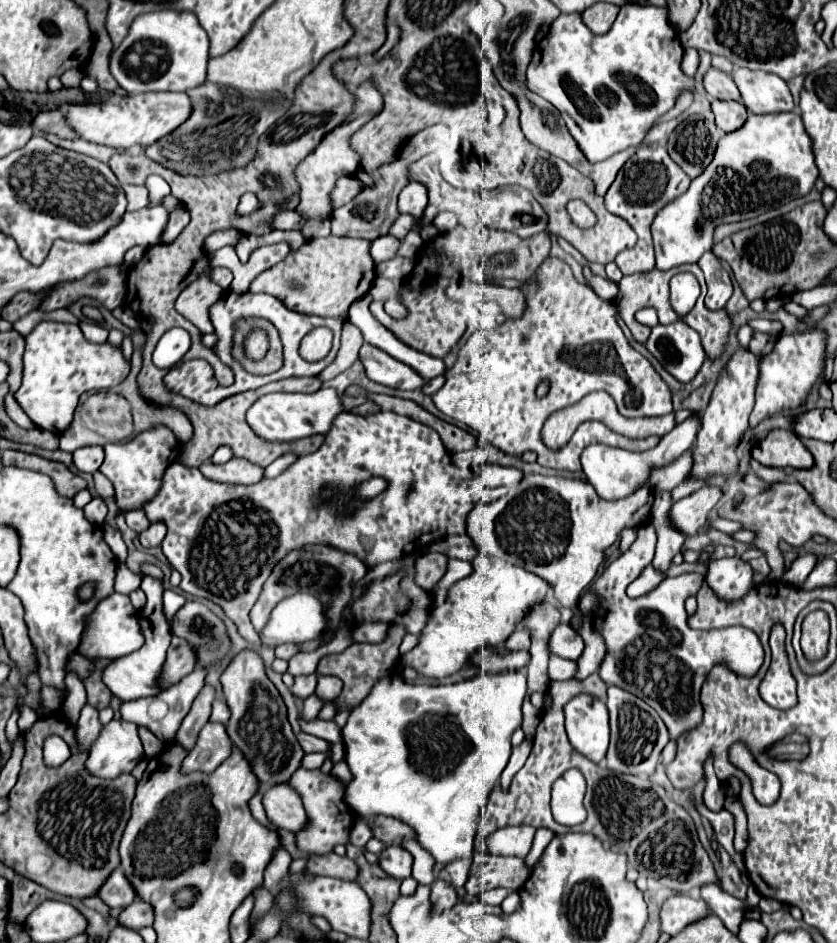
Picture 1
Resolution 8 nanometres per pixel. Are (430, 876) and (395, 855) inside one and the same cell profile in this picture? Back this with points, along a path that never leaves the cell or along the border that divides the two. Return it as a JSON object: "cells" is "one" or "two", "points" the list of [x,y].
{"cells":"two","points":[[396,845],[402,846],[414,857],[412,877]]}

